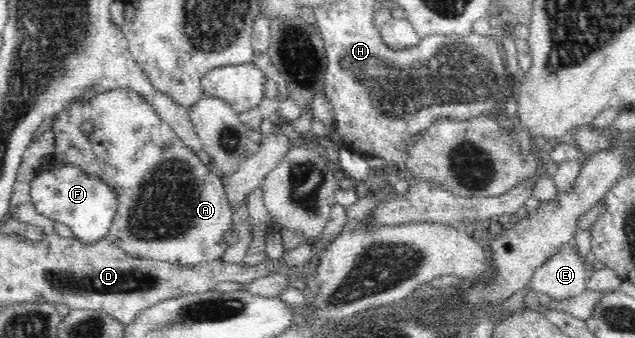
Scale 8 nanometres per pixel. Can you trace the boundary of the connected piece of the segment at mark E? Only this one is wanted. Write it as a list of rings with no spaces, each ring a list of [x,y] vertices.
[[[572,242],[564,243],[533,274],[529,285],[537,293],[547,294],[554,301],[577,297],[586,289],[591,268],[577,254]]]

